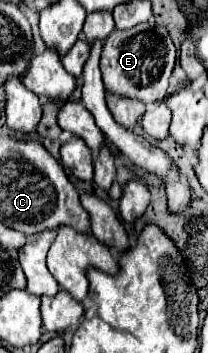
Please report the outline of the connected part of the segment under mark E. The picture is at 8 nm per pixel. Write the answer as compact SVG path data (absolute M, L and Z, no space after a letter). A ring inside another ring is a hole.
M145 22L129 30L113 30L113 34L109 34L109 38L105 40L101 56L101 74L105 90L137 98L145 104L161 102L169 86L175 58L177 58L177 48L167 28L161 24Z

